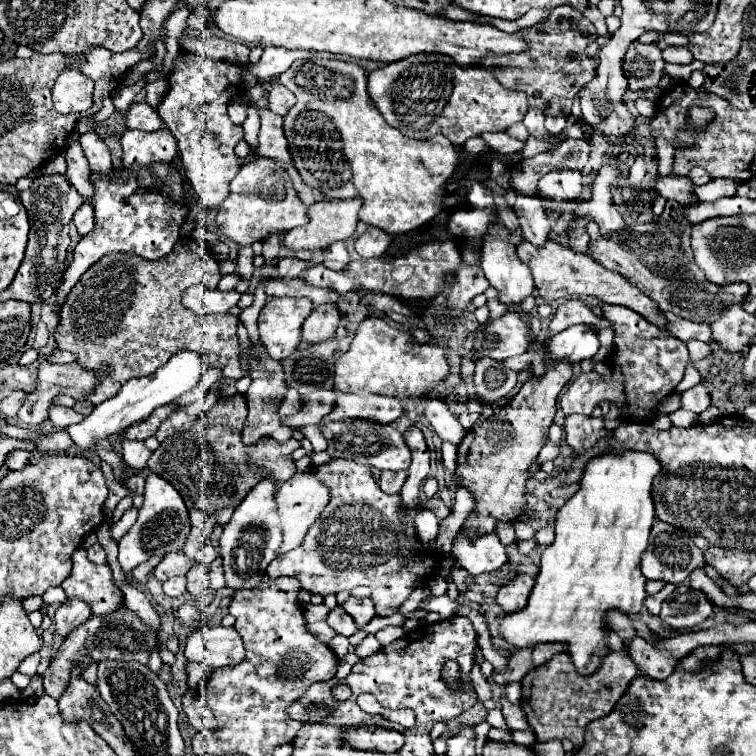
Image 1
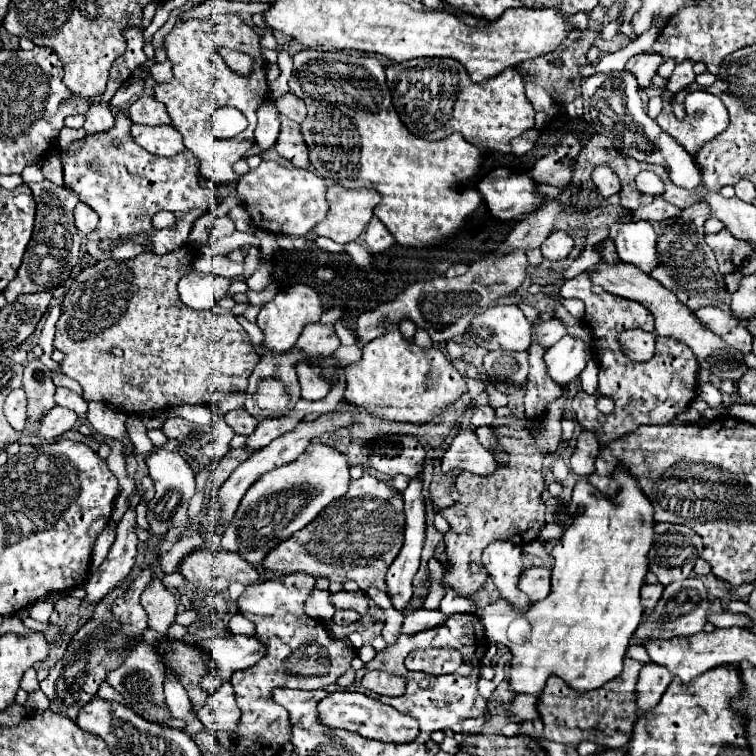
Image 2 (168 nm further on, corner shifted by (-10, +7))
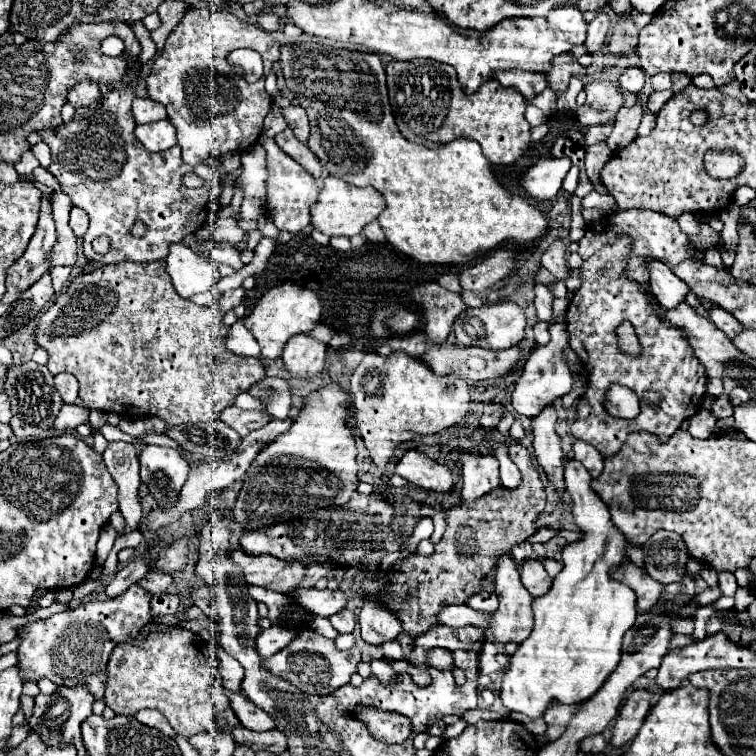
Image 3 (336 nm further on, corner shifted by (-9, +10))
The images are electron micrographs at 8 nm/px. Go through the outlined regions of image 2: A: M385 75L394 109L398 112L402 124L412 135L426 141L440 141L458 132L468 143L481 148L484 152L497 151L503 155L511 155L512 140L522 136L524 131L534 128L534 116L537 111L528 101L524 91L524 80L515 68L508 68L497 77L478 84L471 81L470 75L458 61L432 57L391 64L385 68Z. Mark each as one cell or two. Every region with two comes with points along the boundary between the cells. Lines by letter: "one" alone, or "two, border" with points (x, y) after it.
A: one

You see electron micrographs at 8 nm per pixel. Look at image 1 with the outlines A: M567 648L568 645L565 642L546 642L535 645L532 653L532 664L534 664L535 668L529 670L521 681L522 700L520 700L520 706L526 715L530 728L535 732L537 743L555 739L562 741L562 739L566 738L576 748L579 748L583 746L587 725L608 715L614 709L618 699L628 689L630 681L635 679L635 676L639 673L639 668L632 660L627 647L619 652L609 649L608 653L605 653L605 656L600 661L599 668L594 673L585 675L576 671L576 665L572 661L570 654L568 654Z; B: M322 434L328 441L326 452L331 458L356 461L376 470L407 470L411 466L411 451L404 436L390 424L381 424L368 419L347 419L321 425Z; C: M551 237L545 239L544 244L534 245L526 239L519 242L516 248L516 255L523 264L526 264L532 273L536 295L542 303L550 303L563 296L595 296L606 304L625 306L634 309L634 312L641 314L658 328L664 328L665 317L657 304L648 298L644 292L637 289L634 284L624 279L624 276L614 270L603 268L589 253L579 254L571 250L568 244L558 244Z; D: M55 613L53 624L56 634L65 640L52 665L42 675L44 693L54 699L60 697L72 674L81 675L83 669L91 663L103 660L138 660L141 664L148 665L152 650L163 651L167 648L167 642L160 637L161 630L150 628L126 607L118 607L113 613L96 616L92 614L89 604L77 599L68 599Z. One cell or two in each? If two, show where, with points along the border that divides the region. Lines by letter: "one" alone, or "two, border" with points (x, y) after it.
A: two, border (566, 651), (558, 651), (535, 668)
B: one
C: one
D: two, border (92, 614), (79, 626), (66, 639)

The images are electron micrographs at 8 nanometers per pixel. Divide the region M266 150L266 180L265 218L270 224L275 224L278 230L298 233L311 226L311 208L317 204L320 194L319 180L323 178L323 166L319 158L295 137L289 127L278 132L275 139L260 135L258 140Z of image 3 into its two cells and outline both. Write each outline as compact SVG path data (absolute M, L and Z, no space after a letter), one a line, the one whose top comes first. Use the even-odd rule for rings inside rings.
M285 127L283 131L278 132L274 140L277 146L285 154L291 156L295 162L298 162L300 166L303 166L309 172L309 175L318 180L323 178L323 166L320 164L319 158L308 148L308 143L303 143L295 137L289 127Z
M260 135L258 140L266 150L266 168L268 177L266 180L265 218L270 224L275 224L278 230L286 230L289 233L298 233L307 230L311 226L311 208L317 204L320 194L319 180L295 162L291 156L285 154L275 140Z

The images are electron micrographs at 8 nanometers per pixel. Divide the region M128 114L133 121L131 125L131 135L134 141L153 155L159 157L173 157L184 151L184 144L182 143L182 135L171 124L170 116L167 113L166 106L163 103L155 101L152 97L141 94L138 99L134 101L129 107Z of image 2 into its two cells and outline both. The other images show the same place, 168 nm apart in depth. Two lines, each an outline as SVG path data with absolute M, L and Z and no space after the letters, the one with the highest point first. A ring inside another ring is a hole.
M141 94L129 107L128 114L133 123L141 125L160 126L171 124L170 116L163 103L152 97Z
M133 123L131 135L139 147L159 157L173 157L185 148L182 135L172 124L149 126Z

